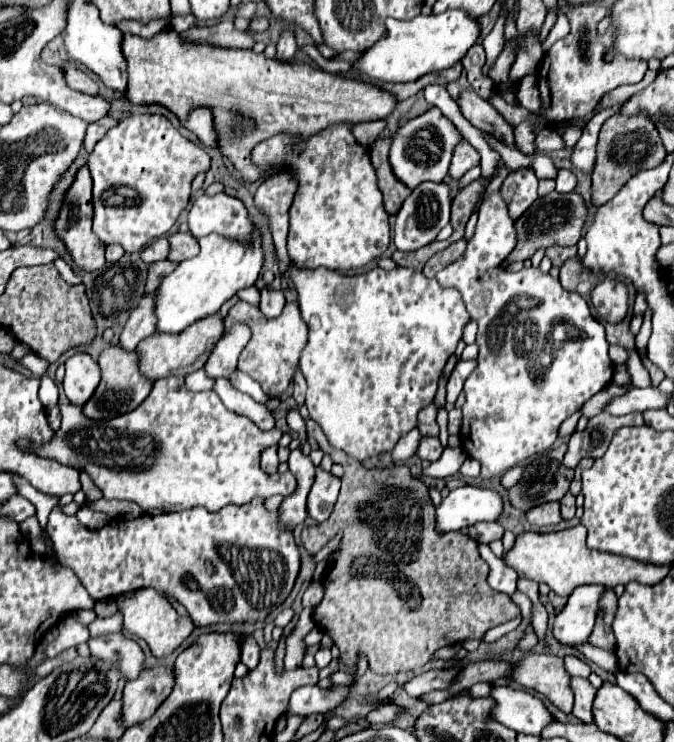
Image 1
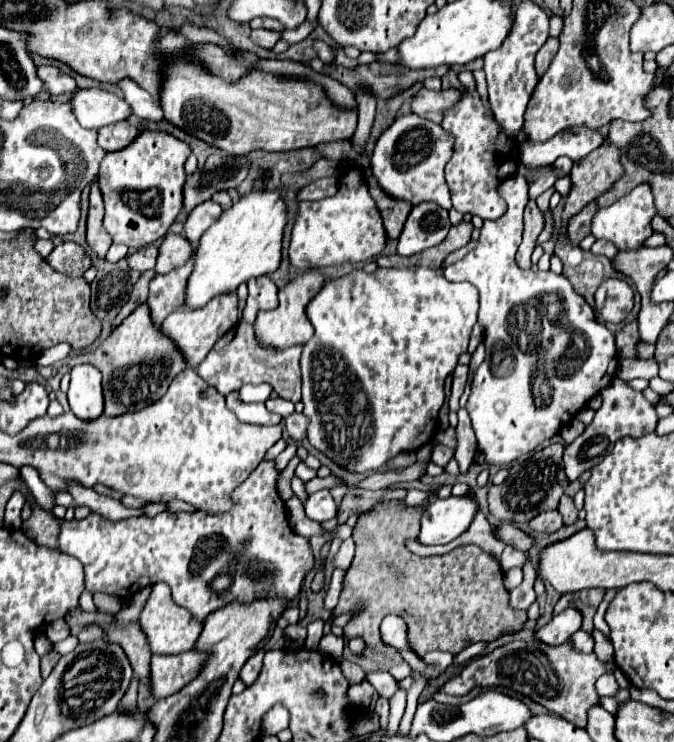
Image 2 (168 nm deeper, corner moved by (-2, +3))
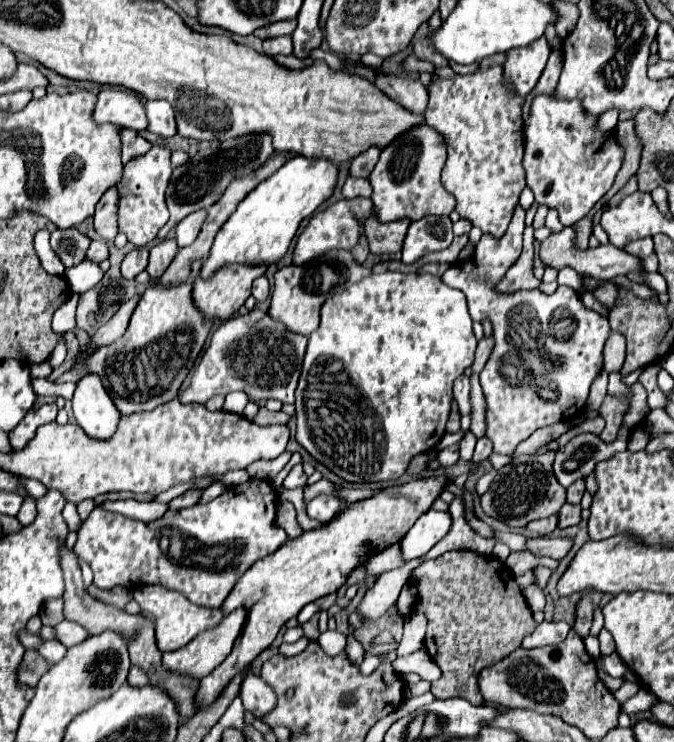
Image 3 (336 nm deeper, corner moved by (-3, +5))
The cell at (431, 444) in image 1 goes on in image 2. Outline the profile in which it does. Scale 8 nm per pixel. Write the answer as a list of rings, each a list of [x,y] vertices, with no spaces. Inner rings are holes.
[[[438,445],[432,453],[432,463],[436,463],[438,467],[446,467],[452,457],[454,457],[454,449],[450,449],[446,445]]]

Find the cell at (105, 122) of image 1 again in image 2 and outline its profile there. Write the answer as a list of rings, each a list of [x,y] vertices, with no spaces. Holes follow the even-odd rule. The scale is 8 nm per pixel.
[[[120,121],[116,125],[98,129],[98,145],[104,151],[114,153],[114,151],[128,147],[136,139],[136,135],[138,135],[138,129],[134,125],[130,125],[128,121]]]

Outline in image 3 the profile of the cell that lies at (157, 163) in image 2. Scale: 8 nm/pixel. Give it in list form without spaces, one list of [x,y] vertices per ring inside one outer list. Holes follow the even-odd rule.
[[[153,145],[145,155],[139,155],[137,159],[131,159],[129,163],[123,165],[121,181],[117,183],[119,191],[119,205],[117,205],[117,221],[119,221],[119,231],[127,235],[129,243],[143,247],[151,243],[159,229],[167,223],[169,219],[169,209],[165,203],[165,189],[169,185],[173,173],[171,165],[171,149]]]

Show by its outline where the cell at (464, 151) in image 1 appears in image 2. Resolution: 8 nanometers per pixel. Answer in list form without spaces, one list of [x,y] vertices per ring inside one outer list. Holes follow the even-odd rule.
[[[464,91],[460,101],[442,111],[442,115],[442,129],[456,137],[454,155],[446,165],[446,183],[452,193],[454,209],[460,213],[478,215],[482,219],[502,217],[506,203],[498,195],[498,185],[516,175],[520,163],[520,143],[506,135],[500,123],[488,113],[478,91]]]

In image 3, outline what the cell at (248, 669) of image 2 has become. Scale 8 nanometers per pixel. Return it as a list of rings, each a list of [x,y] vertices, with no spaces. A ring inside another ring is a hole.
[[[251,667],[243,673],[239,695],[243,699],[245,709],[251,711],[257,719],[261,719],[261,715],[275,707],[275,691],[259,675],[255,675]]]

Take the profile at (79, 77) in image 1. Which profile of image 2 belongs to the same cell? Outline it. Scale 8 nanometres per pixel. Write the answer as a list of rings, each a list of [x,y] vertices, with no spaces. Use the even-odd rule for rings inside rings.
[[[48,65],[46,67],[36,67],[36,75],[38,75],[38,79],[42,79],[44,89],[50,95],[60,95],[60,93],[76,89],[74,79],[68,77],[68,75],[64,75],[56,67],[48,67]]]

